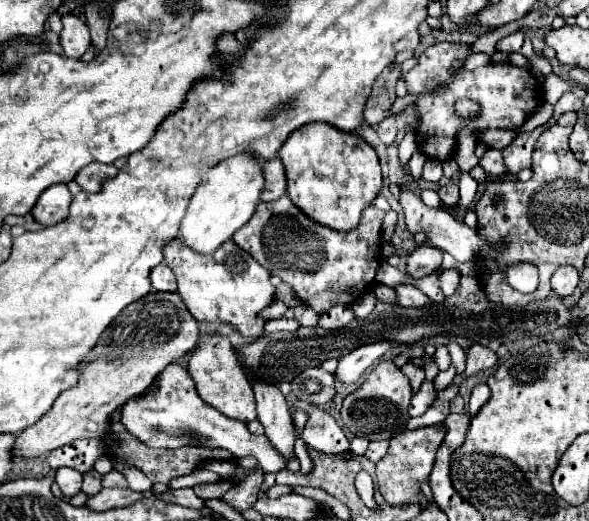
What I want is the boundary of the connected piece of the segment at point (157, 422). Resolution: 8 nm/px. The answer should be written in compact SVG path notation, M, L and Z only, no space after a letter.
M172 363L168 369L164 369L156 381L156 389L150 389L150 393L132 397L124 407L122 407L122 423L128 433L134 437L140 437L142 443L148 447L158 447L158 449L178 449L186 445L196 445L196 447L206 447L206 449L228 449L234 457L246 457L254 455L258 459L258 465L264 469L264 473L278 473L286 469L284 457L272 449L272 443L264 435L252 435L242 421L228 419L220 411L216 411L212 405L204 403L200 395L196 393L194 381L186 367Z

